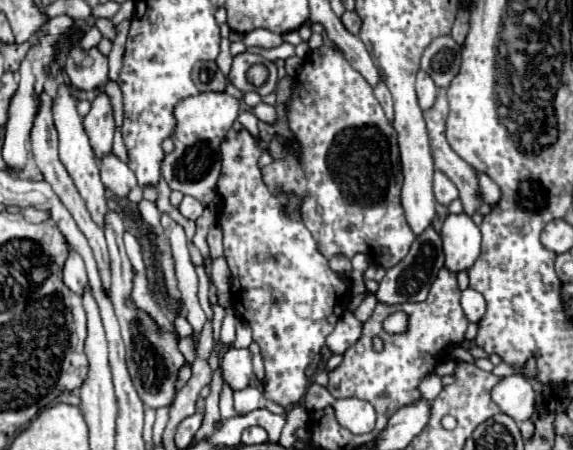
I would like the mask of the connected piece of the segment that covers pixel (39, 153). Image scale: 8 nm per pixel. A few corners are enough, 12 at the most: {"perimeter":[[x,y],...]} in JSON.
{"perimeter":[[51,97],[31,131],[35,165],[85,233],[99,263],[111,285],[103,227],[97,225],[73,179],[57,157]]}

